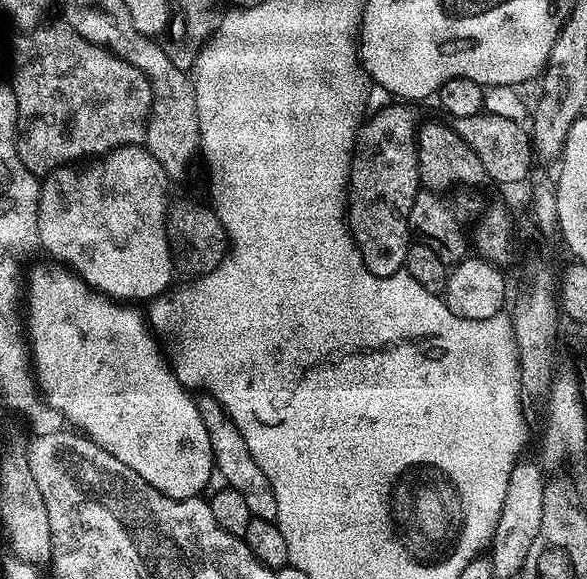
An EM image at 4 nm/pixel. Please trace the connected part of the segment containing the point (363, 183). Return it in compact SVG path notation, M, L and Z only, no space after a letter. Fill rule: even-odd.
M394 103L398 105L386 105L379 113L371 112L369 116L363 120L356 138L356 148L354 150L354 160L350 166L350 184L348 186L348 224L351 233L362 233L362 237L370 237L370 241L361 241L358 244L358 250L362 252L362 262L366 264L366 269L372 275L377 277L391 277L394 273L403 272L406 256L409 253L412 244L412 237L410 232L410 212L412 211L412 203L419 193L414 188L414 157L418 154L418 132L420 130L420 120L413 113L411 106L406 103Z

